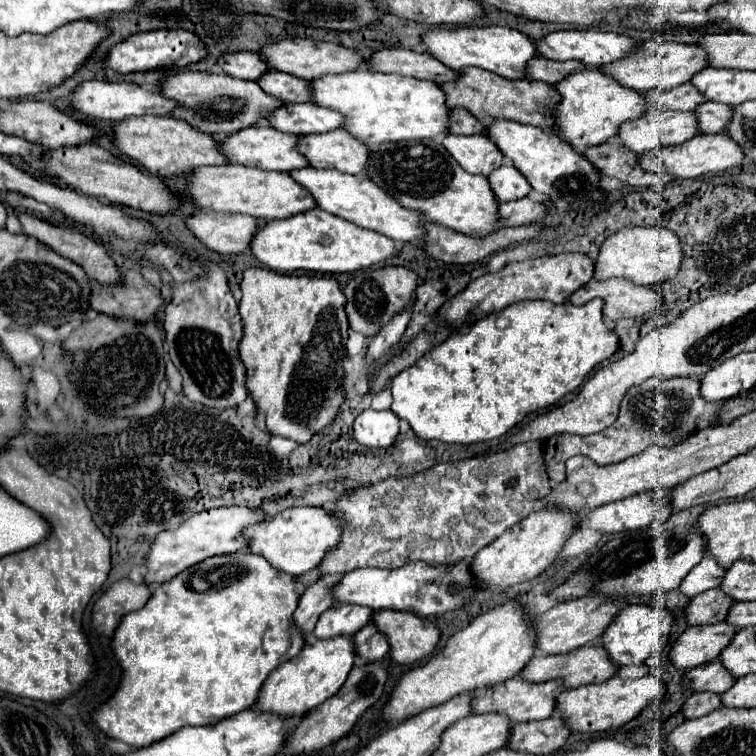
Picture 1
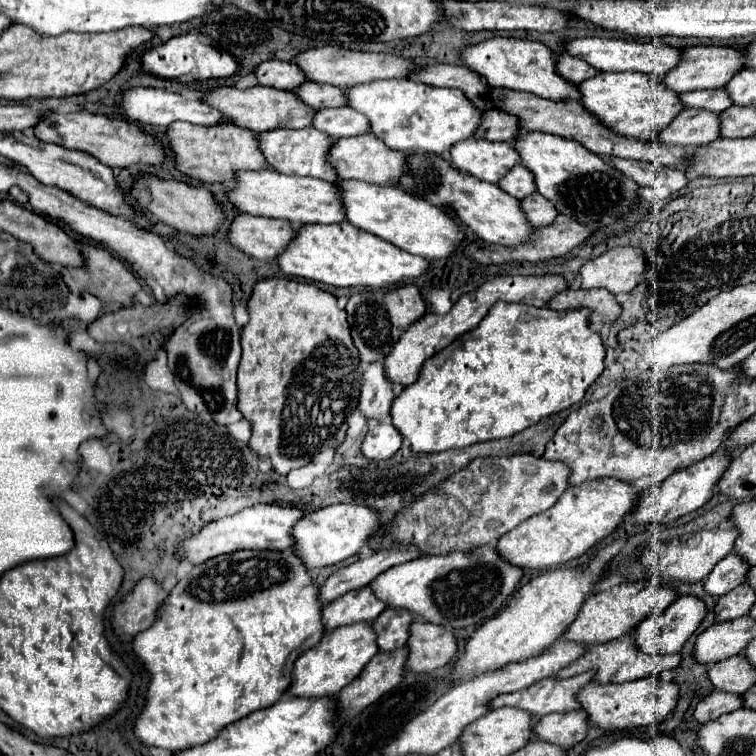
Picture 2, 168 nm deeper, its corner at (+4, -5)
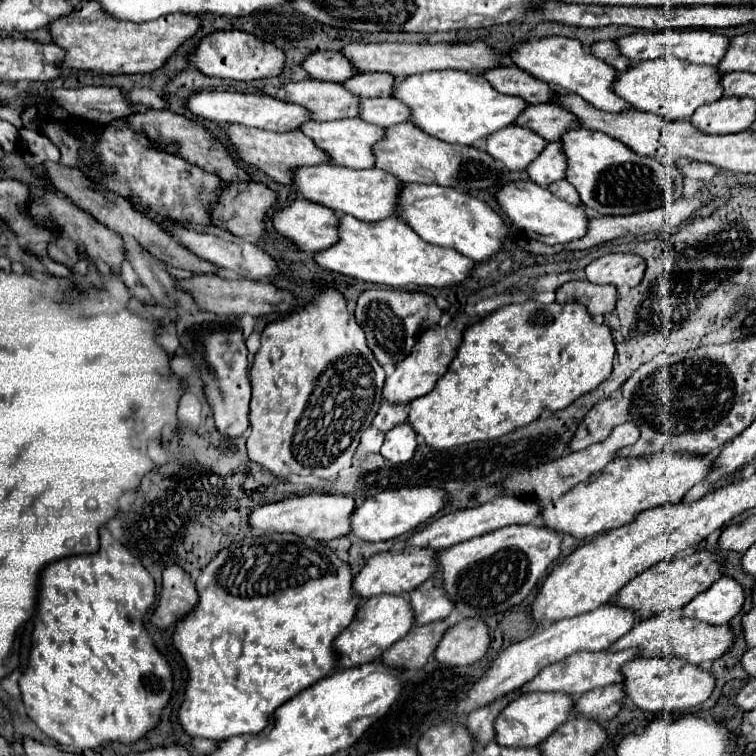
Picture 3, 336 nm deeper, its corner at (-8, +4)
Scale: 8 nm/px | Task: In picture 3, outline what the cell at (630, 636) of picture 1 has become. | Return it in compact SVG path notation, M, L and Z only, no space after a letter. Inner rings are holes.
M722 577L684 607L684 617L696 617L710 625L724 625L742 611L742 605L744 587L732 577Z

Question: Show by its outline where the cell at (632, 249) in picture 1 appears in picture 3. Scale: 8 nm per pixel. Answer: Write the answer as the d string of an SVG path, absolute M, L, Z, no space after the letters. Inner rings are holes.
M610 253L592 261L586 267L588 281L614 287L636 287L642 281L646 263L642 257L632 253Z

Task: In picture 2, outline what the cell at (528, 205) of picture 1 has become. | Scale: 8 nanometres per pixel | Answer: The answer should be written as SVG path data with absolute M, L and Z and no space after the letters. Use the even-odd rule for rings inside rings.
M534 192L528 198L522 200L522 210L526 214L526 220L532 228L540 228L540 226L548 226L554 222L554 218L558 216L558 212L554 210L552 202L546 200L542 194Z

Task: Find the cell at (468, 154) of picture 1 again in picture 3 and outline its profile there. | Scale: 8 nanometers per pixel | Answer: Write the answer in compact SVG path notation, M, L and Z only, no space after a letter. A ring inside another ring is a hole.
M510 125L486 139L486 151L512 171L526 169L546 147L546 141L532 129Z

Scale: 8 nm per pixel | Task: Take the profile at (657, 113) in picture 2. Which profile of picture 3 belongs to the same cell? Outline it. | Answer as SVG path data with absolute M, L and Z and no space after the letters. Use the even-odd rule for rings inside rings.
M664 57L656 61L640 61L634 63L626 73L618 75L614 81L614 91L620 93L622 99L632 103L638 111L648 111L664 117L666 121L688 119L700 105L712 103L724 95L724 87L720 85L720 73L710 65L692 65L688 61L680 61L676 57Z

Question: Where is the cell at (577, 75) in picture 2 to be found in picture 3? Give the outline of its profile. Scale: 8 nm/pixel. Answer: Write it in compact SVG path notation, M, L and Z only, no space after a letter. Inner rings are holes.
M600 41L600 43L594 43L592 45L592 53L600 59L604 59L606 63L610 63L618 73L624 73L630 63L628 63L628 57L624 57L618 49L616 49L616 41Z

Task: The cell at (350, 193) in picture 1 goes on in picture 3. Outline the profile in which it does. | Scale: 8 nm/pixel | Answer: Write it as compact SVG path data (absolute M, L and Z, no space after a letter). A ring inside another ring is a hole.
M408 183L400 195L400 205L400 217L424 241L442 247L452 247L458 253L470 257L472 261L488 261L490 257L494 257L502 249L502 243L508 235L508 227L502 215L498 215L488 203L468 193L460 193L452 187Z

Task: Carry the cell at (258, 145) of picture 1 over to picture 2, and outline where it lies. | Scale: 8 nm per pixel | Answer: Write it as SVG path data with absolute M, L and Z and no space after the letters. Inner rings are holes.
M276 128L262 132L258 136L260 152L264 154L268 166L280 174L294 174L294 176L312 176L320 180L332 182L336 178L336 170L326 162L326 152L332 146L332 138L328 134L322 134L314 128L302 128L302 130L288 130L288 128Z

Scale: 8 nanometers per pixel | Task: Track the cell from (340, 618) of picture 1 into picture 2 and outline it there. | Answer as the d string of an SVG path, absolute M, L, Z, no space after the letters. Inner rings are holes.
M364 586L330 602L322 610L322 624L326 630L334 630L356 622L372 622L384 608L386 604L380 602L368 586Z

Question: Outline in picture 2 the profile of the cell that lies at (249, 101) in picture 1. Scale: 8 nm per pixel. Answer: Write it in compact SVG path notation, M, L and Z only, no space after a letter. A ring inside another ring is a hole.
M218 86L204 92L202 102L208 102L210 106L216 106L220 114L228 114L232 118L232 124L252 130L254 134L262 134L266 130L274 128L308 128L312 124L314 110L302 104L294 92L278 90L278 88L266 88L266 86L250 86L246 90L240 90L236 86Z

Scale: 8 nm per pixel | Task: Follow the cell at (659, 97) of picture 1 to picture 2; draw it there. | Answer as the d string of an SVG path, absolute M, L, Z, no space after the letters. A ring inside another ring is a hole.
M722 88L688 92L688 94L680 94L678 98L680 98L684 108L704 108L704 110L714 112L714 114L732 106L732 100L728 98L728 94Z

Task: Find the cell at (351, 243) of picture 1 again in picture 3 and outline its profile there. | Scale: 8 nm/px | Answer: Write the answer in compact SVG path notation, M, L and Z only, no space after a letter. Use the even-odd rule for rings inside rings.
M344 215L340 219L340 241L330 249L316 253L316 263L330 271L338 271L360 281L382 283L394 289L408 285L438 289L452 287L462 283L474 267L474 261L460 255L456 249L426 243L402 219L388 217L382 221L364 223L352 215Z

